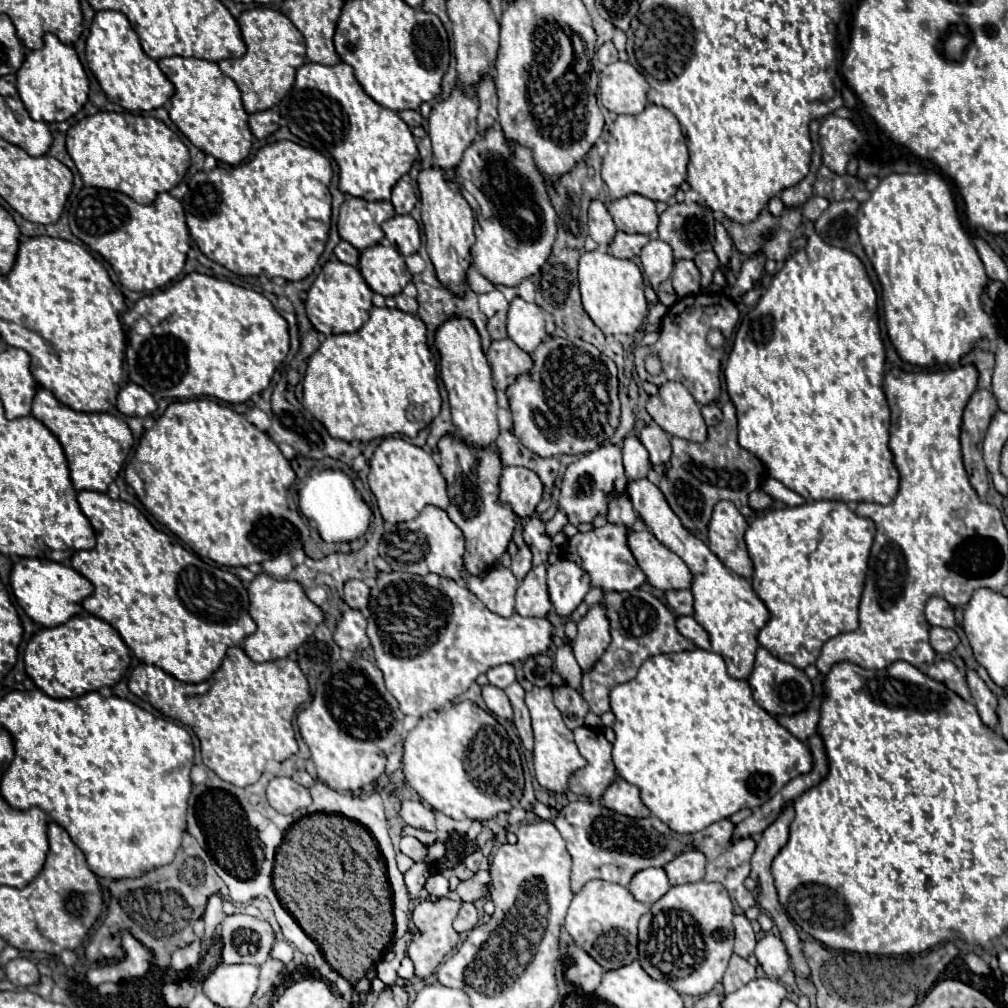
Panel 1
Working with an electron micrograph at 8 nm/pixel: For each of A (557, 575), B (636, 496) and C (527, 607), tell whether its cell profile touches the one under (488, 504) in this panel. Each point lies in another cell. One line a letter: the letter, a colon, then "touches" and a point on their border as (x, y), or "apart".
A: apart
B: apart
C: apart

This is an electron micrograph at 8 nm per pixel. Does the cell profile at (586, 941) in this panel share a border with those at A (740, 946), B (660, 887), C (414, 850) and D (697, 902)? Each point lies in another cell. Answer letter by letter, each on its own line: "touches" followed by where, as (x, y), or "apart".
A: apart
B: touches (636, 898)
C: apart
D: touches (637, 932)

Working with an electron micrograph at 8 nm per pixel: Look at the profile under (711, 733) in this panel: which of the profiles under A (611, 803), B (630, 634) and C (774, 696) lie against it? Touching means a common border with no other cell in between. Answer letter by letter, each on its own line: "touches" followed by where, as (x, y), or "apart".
A: touches (639, 792)
B: touches (640, 666)
C: touches (756, 701)

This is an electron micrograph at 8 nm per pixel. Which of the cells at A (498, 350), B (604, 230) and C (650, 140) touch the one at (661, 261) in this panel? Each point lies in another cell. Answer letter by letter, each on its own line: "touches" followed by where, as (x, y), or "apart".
A: apart
B: apart
C: apart

